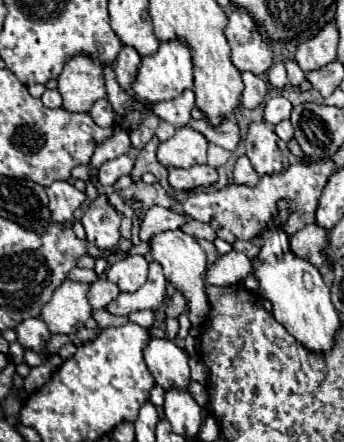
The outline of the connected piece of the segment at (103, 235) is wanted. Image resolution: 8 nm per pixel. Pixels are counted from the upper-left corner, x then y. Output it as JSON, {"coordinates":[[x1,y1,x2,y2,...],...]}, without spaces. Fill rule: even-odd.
{"coordinates":[[98,195,88,211,82,215,80,223,86,229,86,237,90,243,98,245,100,249,116,249,118,247,118,227,120,227,120,215,116,209,108,205,108,199,104,195]]}

